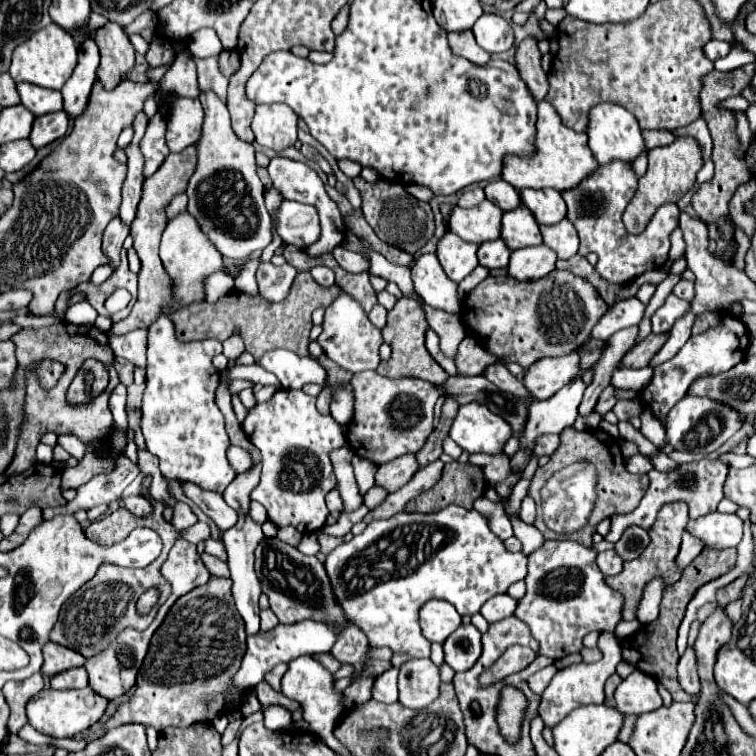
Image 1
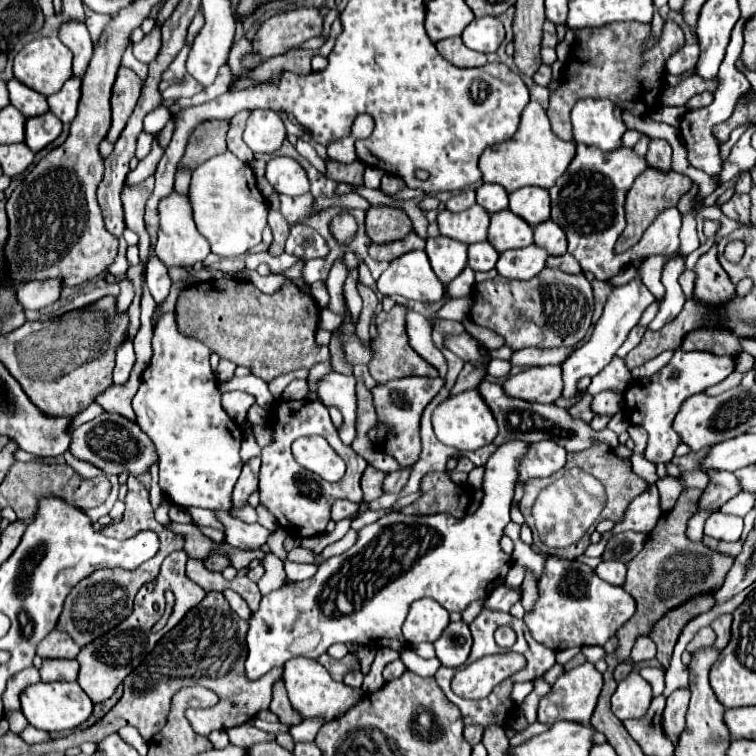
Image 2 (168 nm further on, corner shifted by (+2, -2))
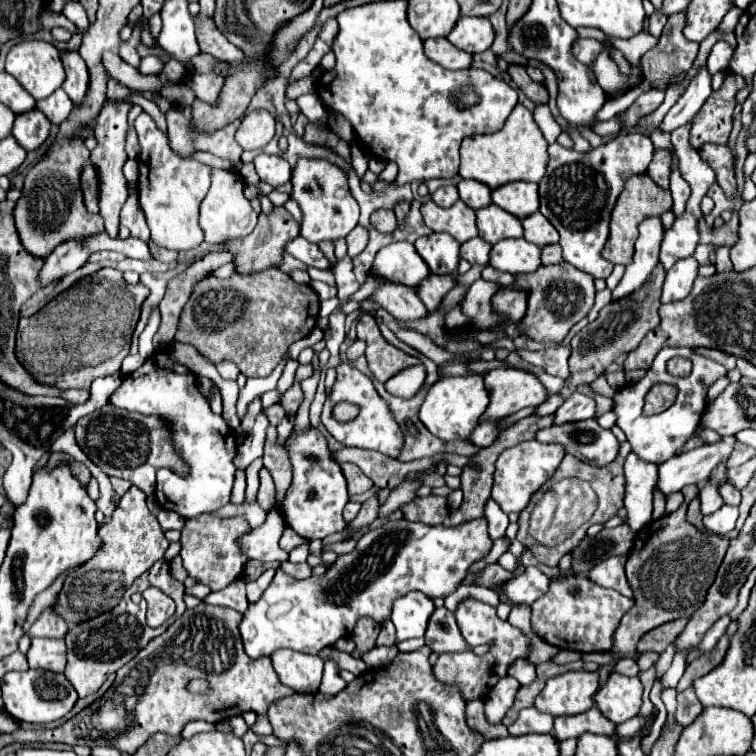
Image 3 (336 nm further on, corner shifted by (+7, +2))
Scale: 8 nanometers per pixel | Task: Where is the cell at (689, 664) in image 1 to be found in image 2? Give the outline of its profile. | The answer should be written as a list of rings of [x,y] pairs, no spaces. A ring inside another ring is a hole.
[[[678,689],[666,699],[666,713],[664,713],[664,729],[666,737],[678,745],[678,737],[686,727],[686,709],[688,709],[690,693],[688,689]]]

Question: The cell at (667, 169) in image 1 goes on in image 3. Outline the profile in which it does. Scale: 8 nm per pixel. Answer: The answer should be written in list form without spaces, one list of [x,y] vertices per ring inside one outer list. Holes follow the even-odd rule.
[[[641,173],[641,175],[631,175],[627,181],[625,181],[625,189],[621,191],[619,199],[617,199],[617,205],[613,209],[613,215],[611,215],[611,235],[609,235],[609,241],[603,249],[603,257],[609,259],[611,263],[621,263],[621,265],[629,265],[629,261],[633,259],[633,245],[639,237],[639,223],[647,217],[653,217],[653,215],[659,215],[659,213],[665,213],[669,211],[673,205],[673,197],[671,197],[671,191],[669,189],[661,189],[653,179],[647,177],[647,173]]]

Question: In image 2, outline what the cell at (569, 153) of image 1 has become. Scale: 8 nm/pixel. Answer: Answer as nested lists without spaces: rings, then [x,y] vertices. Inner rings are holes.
[[[530,101],[522,111],[520,125],[518,125],[518,131],[514,133],[514,139],[492,145],[490,149],[484,149],[482,157],[478,159],[478,169],[482,169],[484,183],[498,183],[508,193],[526,185],[548,189],[568,169],[574,155],[576,155],[576,145],[556,137],[550,129],[550,121],[542,105],[536,101]]]

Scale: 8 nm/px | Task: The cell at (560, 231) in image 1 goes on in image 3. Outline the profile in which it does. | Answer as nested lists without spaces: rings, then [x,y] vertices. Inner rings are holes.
[[[537,211],[533,213],[531,217],[525,217],[523,221],[523,229],[525,229],[525,239],[539,245],[539,247],[545,247],[545,245],[553,245],[553,243],[559,243],[559,233],[557,229]]]

